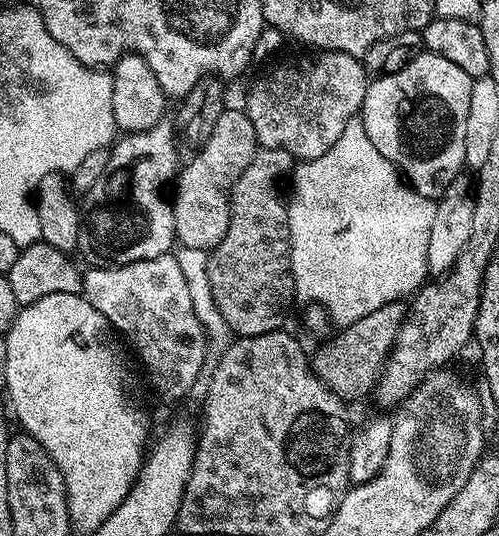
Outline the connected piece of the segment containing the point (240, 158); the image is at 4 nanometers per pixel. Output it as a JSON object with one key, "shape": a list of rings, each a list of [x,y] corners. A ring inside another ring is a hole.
{"shape":[[[225,109],[219,121],[216,121],[211,137],[207,137],[206,143],[188,160],[190,163],[186,167],[184,164],[175,176],[171,202],[176,242],[180,246],[208,253],[215,250],[223,237],[227,237],[229,194],[233,192],[235,181],[243,177],[243,169],[251,165],[251,157],[255,157],[258,150],[255,125],[251,125],[247,112],[244,109]]]}

